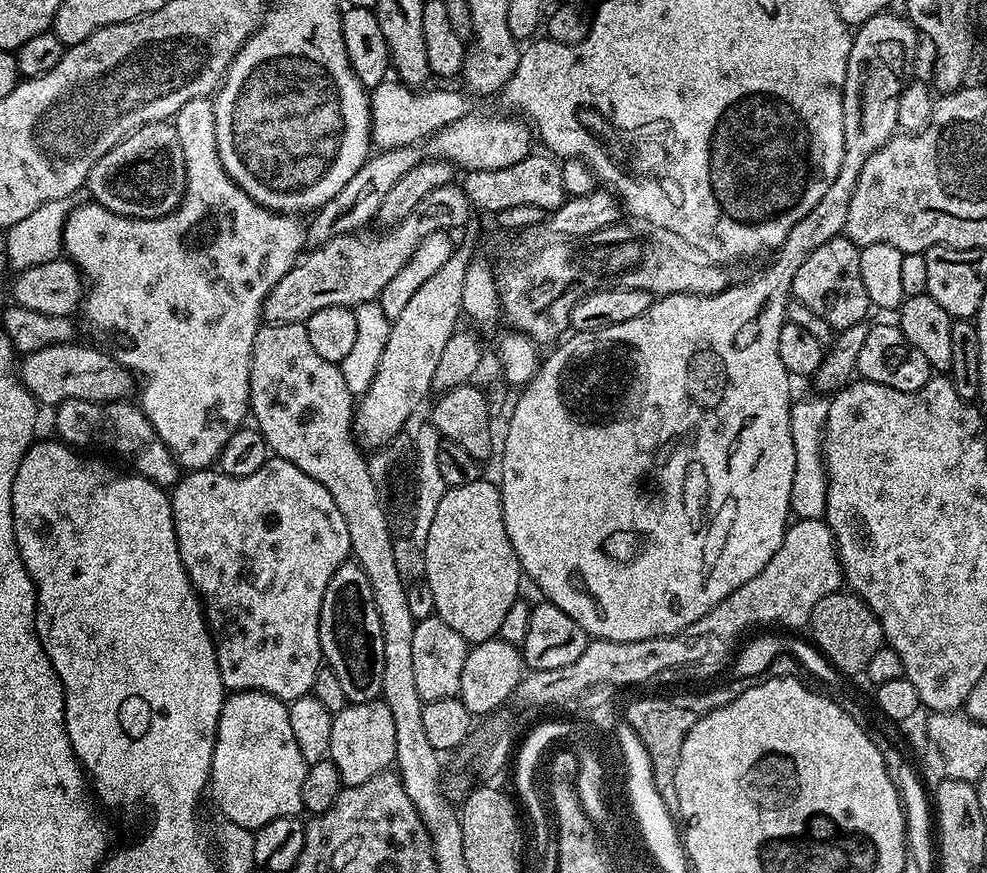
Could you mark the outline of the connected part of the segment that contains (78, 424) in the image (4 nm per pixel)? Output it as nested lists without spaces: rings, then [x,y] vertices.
[[[63,400],[55,405],[56,432],[63,443],[84,448],[87,444],[101,444],[108,452],[121,456],[137,476],[144,476],[150,482],[168,490],[182,475],[172,451],[156,435],[154,426],[144,411],[132,402],[97,402],[95,400]]]

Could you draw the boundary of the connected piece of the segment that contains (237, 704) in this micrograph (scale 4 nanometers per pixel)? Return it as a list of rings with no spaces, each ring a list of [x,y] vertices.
[[[254,691],[232,692],[225,699],[216,727],[216,745],[212,751],[210,792],[216,795],[216,804],[227,823],[255,830],[266,826],[266,822],[274,822],[274,818],[296,816],[304,808],[302,782],[308,773],[308,766],[290,730],[288,704],[285,701],[271,696],[269,692]]]

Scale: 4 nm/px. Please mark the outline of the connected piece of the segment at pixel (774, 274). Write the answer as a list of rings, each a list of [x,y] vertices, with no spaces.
[[[892,10],[882,11],[855,29],[850,58],[846,62],[846,82],[842,94],[844,153],[838,178],[830,182],[830,190],[822,194],[822,202],[818,202],[818,206],[814,206],[814,210],[810,210],[810,214],[806,214],[806,218],[802,218],[802,222],[790,230],[786,242],[775,253],[776,261],[765,272],[758,273],[749,284],[733,283],[713,296],[694,296],[691,292],[662,296],[653,299],[646,314],[638,314],[638,318],[630,318],[630,322],[618,322],[618,326],[606,326],[597,332],[569,335],[556,346],[561,348],[553,347],[553,352],[543,357],[535,376],[523,385],[520,393],[524,393],[517,400],[515,397],[511,405],[498,479],[510,546],[514,546],[514,554],[523,575],[527,579],[529,576],[540,587],[544,595],[541,597],[547,603],[558,606],[558,610],[570,614],[570,618],[574,618],[574,622],[578,622],[578,626],[582,626],[589,637],[614,642],[642,642],[642,638],[674,634],[690,626],[690,622],[698,622],[702,614],[710,614],[710,610],[714,610],[722,598],[734,594],[738,586],[746,586],[746,582],[750,582],[750,578],[754,578],[758,570],[762,570],[762,566],[766,566],[766,562],[778,554],[778,546],[782,546],[792,510],[790,486],[794,486],[794,438],[790,430],[794,395],[790,373],[786,366],[782,366],[782,358],[778,358],[778,334],[782,334],[782,326],[786,322],[792,279],[798,266],[802,266],[802,262],[806,262],[806,258],[810,258],[818,246],[843,233],[850,198],[854,198],[854,186],[858,186],[858,174],[862,174],[866,158],[886,146],[891,136],[897,135],[898,98],[906,83],[904,67],[908,64],[908,51],[918,41],[918,33],[907,15],[895,16],[894,13]]]

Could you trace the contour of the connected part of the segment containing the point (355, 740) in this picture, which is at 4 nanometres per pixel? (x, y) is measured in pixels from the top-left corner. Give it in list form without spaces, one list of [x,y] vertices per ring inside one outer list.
[[[377,698],[361,704],[348,704],[340,712],[333,715],[327,759],[334,762],[340,775],[341,785],[358,786],[369,780],[374,774],[385,771],[395,761],[395,758],[394,717],[390,715],[390,706],[386,706],[383,699]]]

